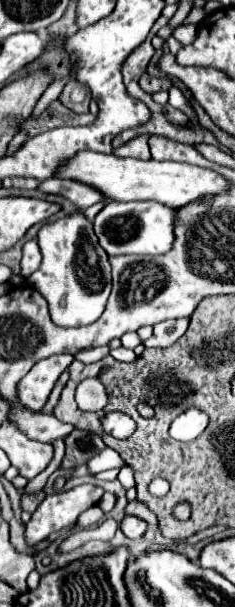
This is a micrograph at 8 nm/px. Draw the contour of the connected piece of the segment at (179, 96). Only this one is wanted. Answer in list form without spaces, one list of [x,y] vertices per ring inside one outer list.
[[[172,86],[170,90],[168,90],[168,94],[170,94],[170,106],[174,106],[174,108],[178,108],[178,110],[182,110],[182,112],[186,112],[188,114],[188,118],[192,120],[194,118],[194,114],[192,114],[192,110],[188,108],[188,104],[186,104],[186,100],[184,100],[184,94],[176,88],[176,86]]]

